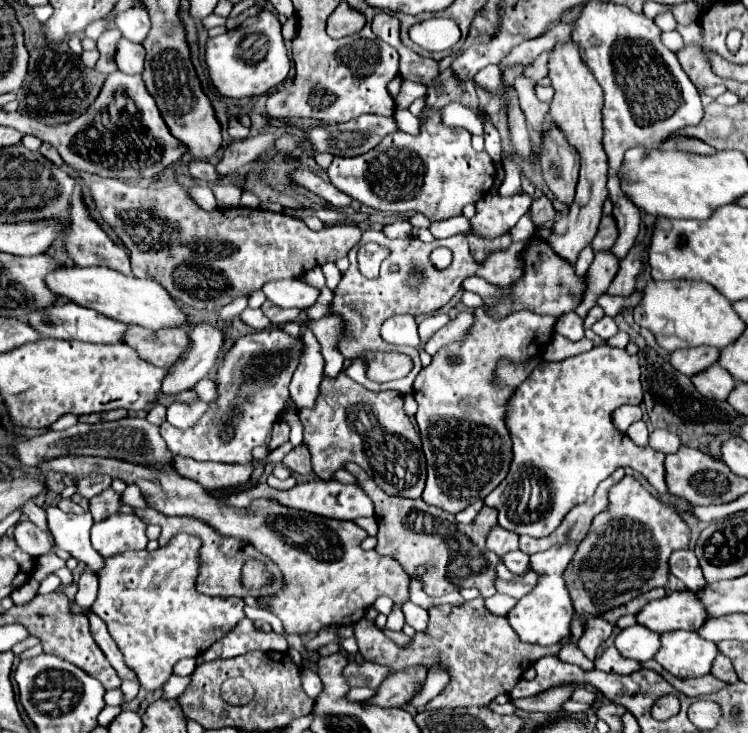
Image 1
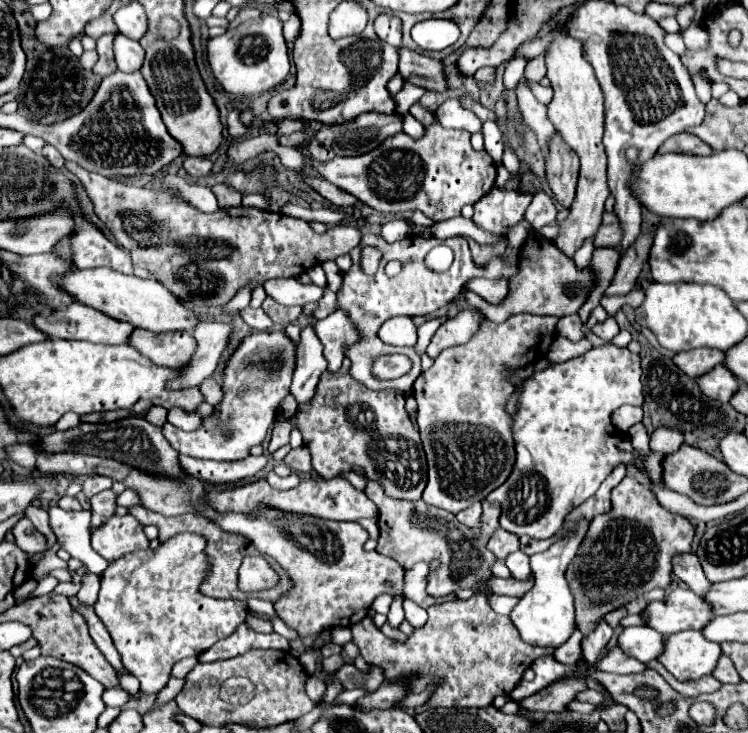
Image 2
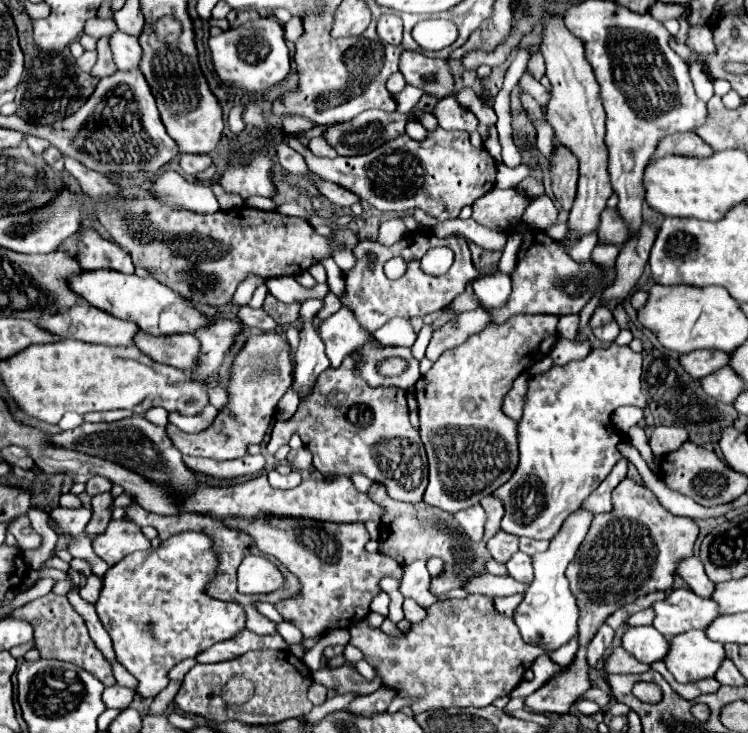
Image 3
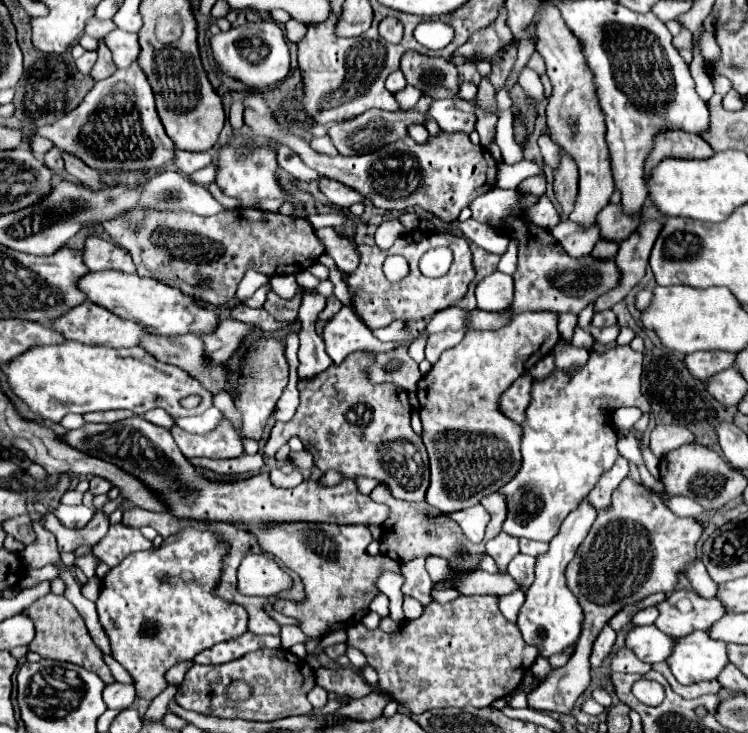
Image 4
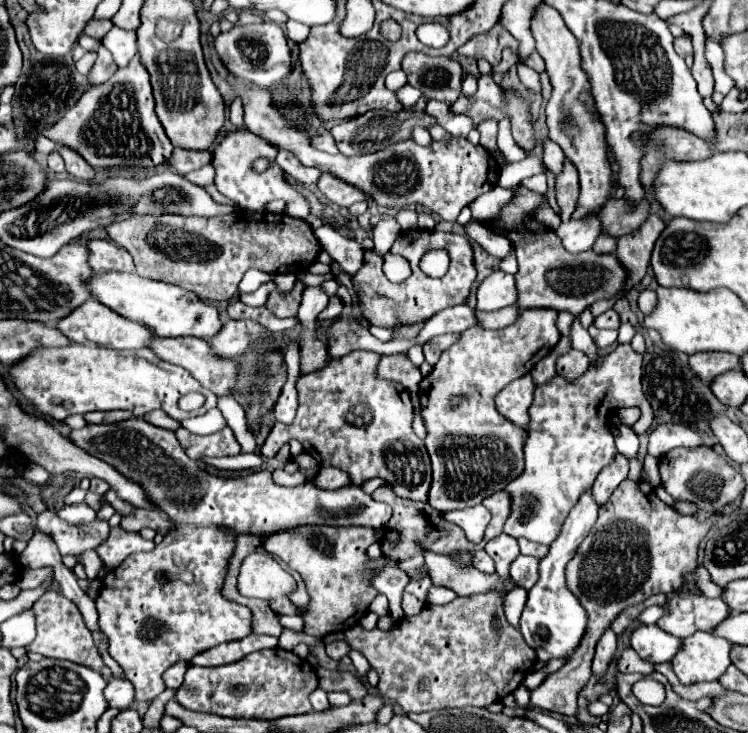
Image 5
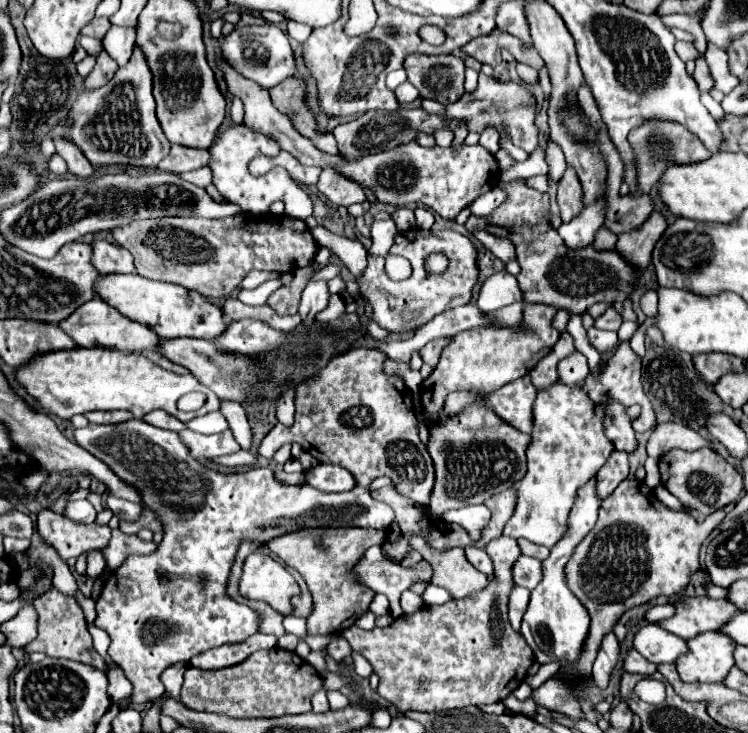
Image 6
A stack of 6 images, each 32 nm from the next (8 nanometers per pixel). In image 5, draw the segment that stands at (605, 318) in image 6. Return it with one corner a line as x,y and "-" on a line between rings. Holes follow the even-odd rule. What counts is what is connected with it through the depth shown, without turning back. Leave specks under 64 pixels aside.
610,308
594,320
596,328
620,328
620,316

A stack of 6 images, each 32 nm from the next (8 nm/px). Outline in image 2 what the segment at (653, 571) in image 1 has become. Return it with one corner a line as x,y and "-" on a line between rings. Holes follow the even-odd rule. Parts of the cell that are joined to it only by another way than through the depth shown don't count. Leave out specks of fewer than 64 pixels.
626,476
612,490
612,510
606,514
598,514
592,518
588,534
578,548
576,558
570,562
566,570
566,578
570,584
570,592
576,600
576,622
582,638
596,628
596,620
602,620
608,612
636,600
640,594
650,592
652,588
668,588
672,582
672,558
676,554
686,554
692,550
694,526
688,518
676,516
660,506
656,496
634,478

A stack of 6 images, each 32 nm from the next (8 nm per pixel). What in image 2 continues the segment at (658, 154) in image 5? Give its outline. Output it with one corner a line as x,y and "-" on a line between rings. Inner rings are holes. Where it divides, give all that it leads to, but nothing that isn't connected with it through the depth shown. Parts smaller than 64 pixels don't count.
688,132
676,134
676,136
668,138
668,140
664,140
664,144
658,148
658,154
660,152
686,152
686,154
696,154
696,156
714,154
714,150
708,144
704,144
698,136
688,134

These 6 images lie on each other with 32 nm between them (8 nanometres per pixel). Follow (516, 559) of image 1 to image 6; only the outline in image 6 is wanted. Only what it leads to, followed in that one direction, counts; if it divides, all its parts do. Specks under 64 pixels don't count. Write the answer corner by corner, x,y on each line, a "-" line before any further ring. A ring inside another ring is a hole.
520,556
514,564
514,582
524,588
536,588
542,576
542,562
530,556

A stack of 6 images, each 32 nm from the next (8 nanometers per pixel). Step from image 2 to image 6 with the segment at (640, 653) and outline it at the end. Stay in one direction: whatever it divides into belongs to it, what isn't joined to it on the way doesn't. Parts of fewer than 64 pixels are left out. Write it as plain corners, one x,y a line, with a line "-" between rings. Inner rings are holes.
648,624
638,630
634,636
634,648
648,660
662,664
662,662
676,662
682,654
688,654
688,644
684,638
666,632
658,624

